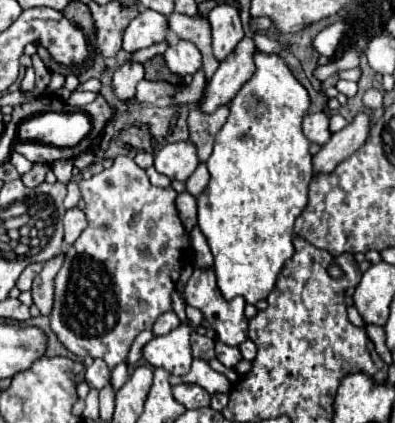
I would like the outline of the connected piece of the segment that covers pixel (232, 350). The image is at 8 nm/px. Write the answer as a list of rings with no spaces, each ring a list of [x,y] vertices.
[[[216,343],[216,359],[226,367],[236,367],[242,359],[242,353],[238,353],[238,347],[230,347],[226,343]]]

